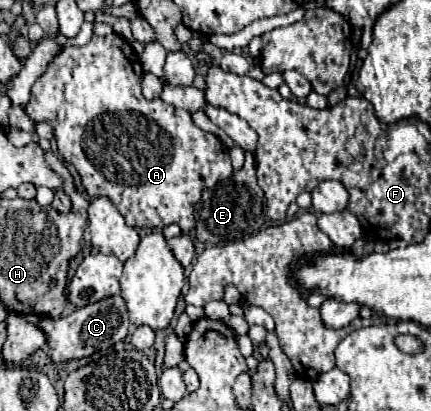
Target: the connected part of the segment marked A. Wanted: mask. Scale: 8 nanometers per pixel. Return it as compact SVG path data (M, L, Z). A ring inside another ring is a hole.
M109 33L105 37L93 35L93 39L91 39L89 45L85 45L85 47L65 47L65 49L61 49L61 53L57 53L57 57L53 57L53 61L47 65L47 71L33 83L31 101L25 107L25 111L27 111L27 115L35 123L45 121L45 123L49 123L53 127L59 155L77 169L77 173L81 177L81 185L85 187L85 191L87 191L89 197L93 197L93 199L95 197L103 197L103 195L109 197L111 203L117 207L117 211L123 215L125 223L131 225L131 227L135 227L135 229L165 229L167 225L177 223L183 229L183 233L189 233L189 229L195 227L193 211L195 211L197 201L201 199L203 189L205 187L213 187L217 181L223 181L225 177L229 177L233 173L233 167L231 167L231 161L229 161L229 149L213 133L201 131L193 123L189 111L177 109L177 107L167 105L163 101L147 101L141 95L141 77L143 77L143 69L141 69L139 55L133 51L133 47L123 37L119 37L117 33Z

